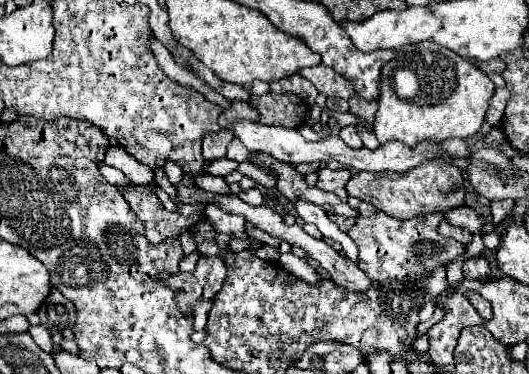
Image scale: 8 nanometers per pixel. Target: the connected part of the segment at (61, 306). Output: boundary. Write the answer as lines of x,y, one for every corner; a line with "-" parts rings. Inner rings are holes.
51,289
47,299
37,309
37,315
41,317
41,325
49,329
51,333
61,333
63,329
71,329
75,323
75,307
65,299
57,289

